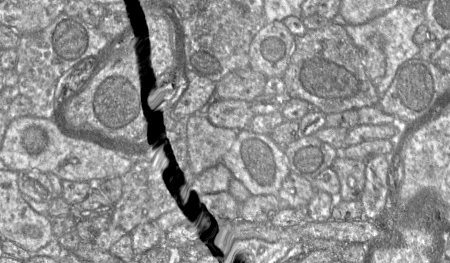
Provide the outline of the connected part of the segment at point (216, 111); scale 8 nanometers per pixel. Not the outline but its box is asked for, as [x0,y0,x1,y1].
[206,100,254,131]

